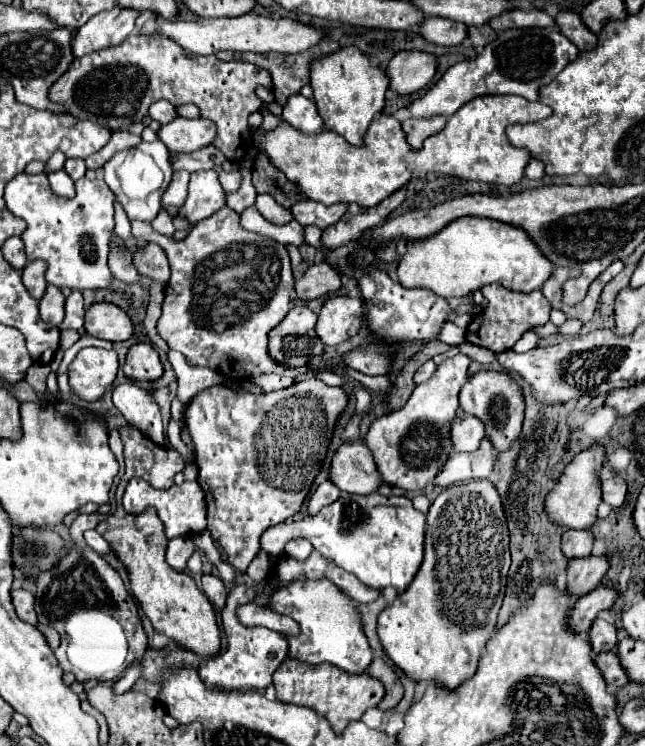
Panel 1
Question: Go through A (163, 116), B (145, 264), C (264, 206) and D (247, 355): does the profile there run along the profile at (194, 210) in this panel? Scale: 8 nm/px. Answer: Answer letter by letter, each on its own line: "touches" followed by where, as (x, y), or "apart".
A: apart
B: apart
C: apart
D: touches (209, 215)

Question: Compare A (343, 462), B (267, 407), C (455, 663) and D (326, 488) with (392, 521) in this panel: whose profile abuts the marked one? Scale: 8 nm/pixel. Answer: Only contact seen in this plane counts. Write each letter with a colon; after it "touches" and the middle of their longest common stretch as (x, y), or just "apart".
A: touches (358, 493)
B: touches (271, 527)
C: touches (423, 556)
D: touches (324, 506)

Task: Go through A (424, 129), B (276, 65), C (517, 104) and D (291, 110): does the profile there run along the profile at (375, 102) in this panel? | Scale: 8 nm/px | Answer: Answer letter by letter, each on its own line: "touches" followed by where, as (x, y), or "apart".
A: apart
B: touches (315, 59)
C: touches (362, 134)
D: touches (319, 113)

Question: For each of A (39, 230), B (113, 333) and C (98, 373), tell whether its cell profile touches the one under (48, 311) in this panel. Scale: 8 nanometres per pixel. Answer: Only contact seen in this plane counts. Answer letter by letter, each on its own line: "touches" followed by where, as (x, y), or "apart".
A: touches (54, 285)
B: apart
C: apart

